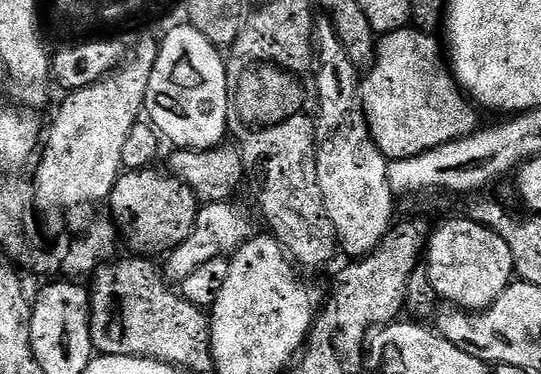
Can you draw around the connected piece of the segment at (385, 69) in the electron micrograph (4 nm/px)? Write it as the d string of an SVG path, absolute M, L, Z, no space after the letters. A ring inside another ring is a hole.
M412 25L379 36L376 60L367 68L365 75L368 76L359 80L360 106L364 109L372 140L389 161L426 153L438 145L446 145L455 139L472 135L481 126L482 120L476 116L476 104L460 90L460 85L442 54L441 44L440 47L436 44L436 37L435 34L419 30Z

